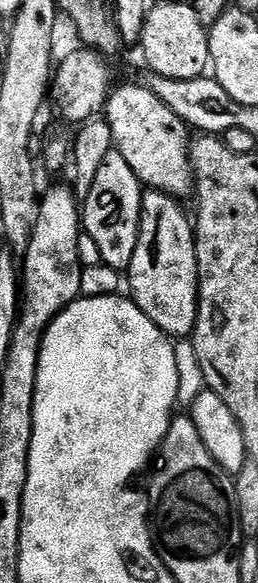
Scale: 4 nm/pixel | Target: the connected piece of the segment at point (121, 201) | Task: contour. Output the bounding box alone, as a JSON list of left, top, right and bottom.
[80,150,144,274]

